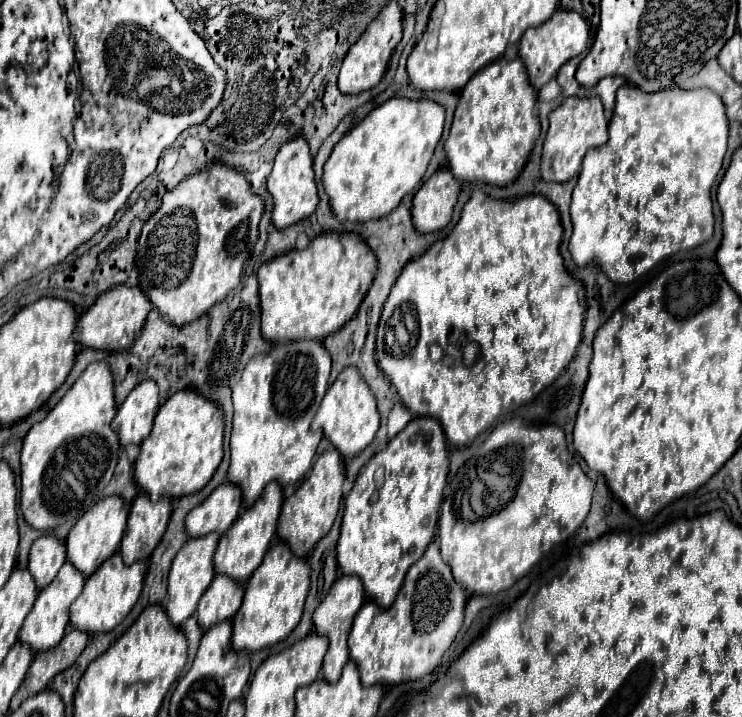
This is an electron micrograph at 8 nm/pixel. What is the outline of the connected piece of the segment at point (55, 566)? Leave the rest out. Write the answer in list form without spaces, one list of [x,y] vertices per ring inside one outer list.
[[[45,534],[33,542],[29,554],[29,572],[39,590],[55,578],[65,560],[65,542],[61,542],[55,534]]]

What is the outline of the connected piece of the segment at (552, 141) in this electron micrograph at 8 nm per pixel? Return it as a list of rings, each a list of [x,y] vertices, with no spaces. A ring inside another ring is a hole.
[[[599,96],[565,98],[565,102],[549,114],[549,132],[543,144],[541,176],[547,182],[567,182],[581,166],[581,160],[589,148],[603,146],[607,142],[607,120]]]

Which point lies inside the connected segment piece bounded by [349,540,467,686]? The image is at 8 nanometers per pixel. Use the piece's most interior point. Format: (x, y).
(405, 642)

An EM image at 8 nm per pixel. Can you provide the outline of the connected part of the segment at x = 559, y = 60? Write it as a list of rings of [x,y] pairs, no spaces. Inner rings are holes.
[[[557,10],[539,28],[529,28],[523,34],[523,38],[521,38],[519,56],[525,62],[525,68],[527,68],[531,86],[535,90],[539,90],[543,84],[547,84],[559,72],[559,68],[567,60],[579,56],[587,48],[587,42],[589,42],[589,26],[587,26],[587,20],[581,14],[573,12],[573,10]]]

